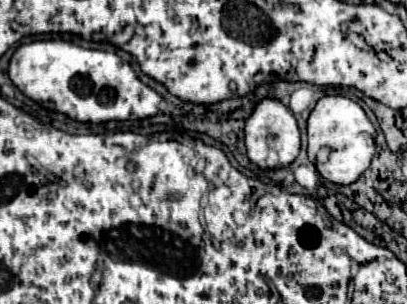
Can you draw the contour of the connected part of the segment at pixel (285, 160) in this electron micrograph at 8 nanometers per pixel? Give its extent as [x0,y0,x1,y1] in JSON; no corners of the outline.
[246,97,300,169]

